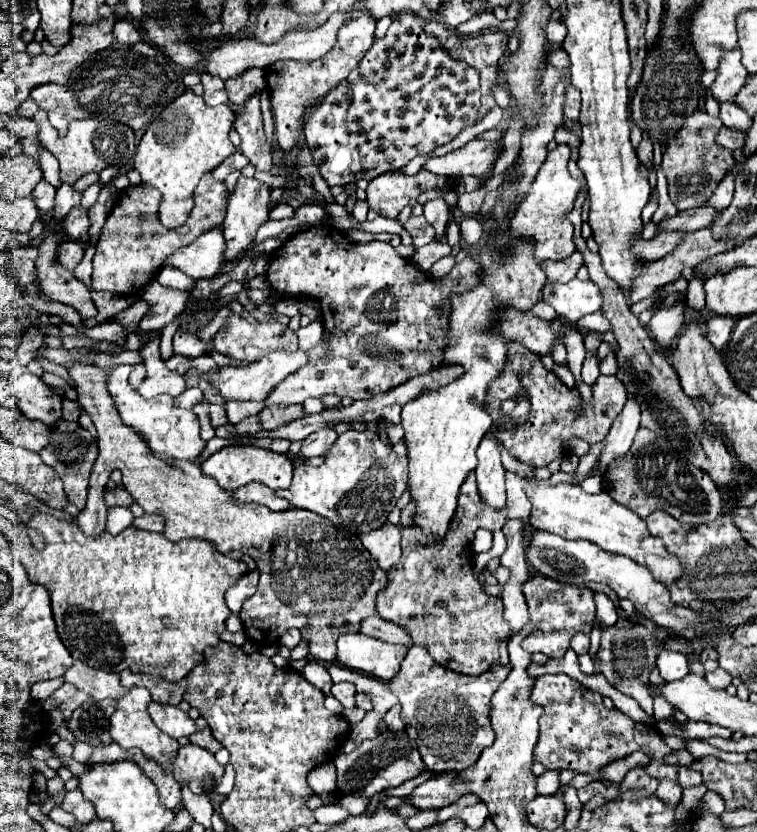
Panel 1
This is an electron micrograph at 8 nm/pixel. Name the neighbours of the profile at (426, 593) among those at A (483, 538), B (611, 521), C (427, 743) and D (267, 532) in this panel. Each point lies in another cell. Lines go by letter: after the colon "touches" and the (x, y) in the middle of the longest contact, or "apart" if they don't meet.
A: touches (474, 537)
B: touches (528, 498)
C: touches (447, 667)
D: touches (380, 591)

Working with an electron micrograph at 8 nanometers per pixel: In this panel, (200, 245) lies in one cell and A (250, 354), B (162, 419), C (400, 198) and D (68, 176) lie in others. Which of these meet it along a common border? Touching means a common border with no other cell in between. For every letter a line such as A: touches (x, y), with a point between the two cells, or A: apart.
A: apart
B: apart
C: apart
D: apart

